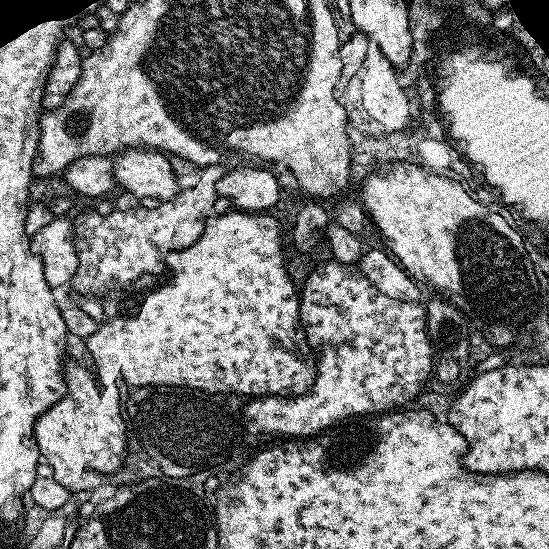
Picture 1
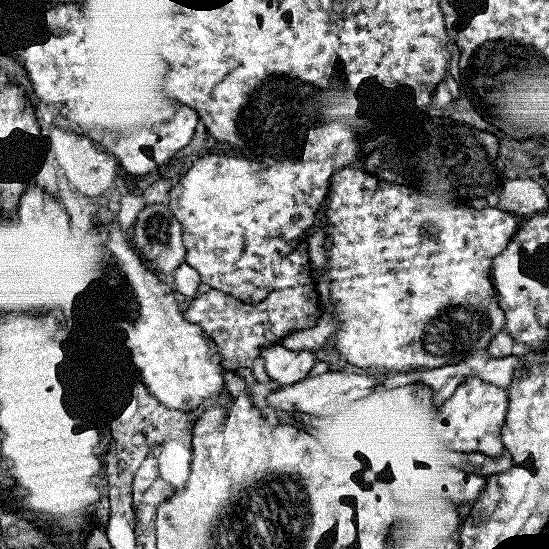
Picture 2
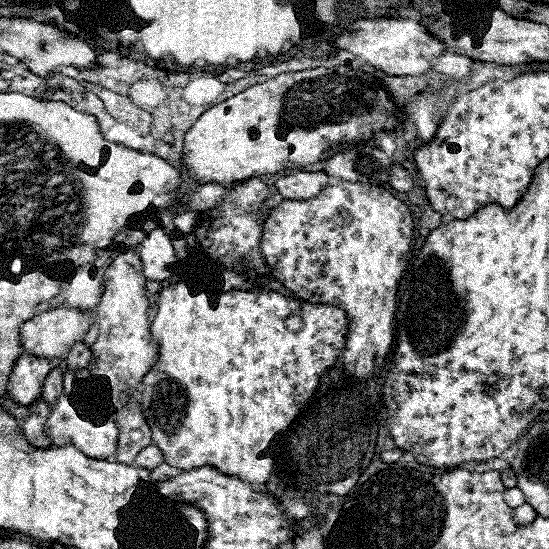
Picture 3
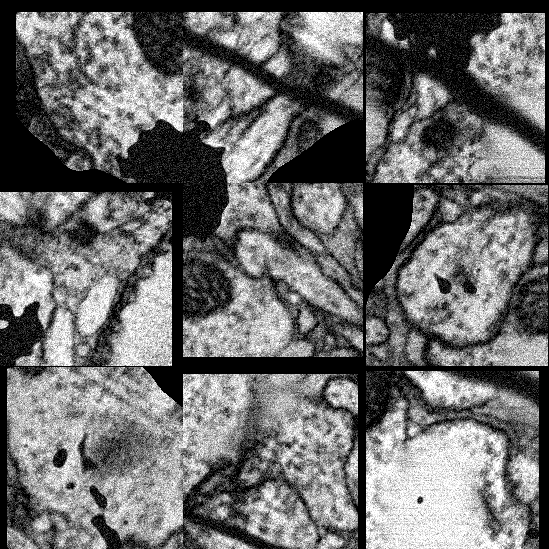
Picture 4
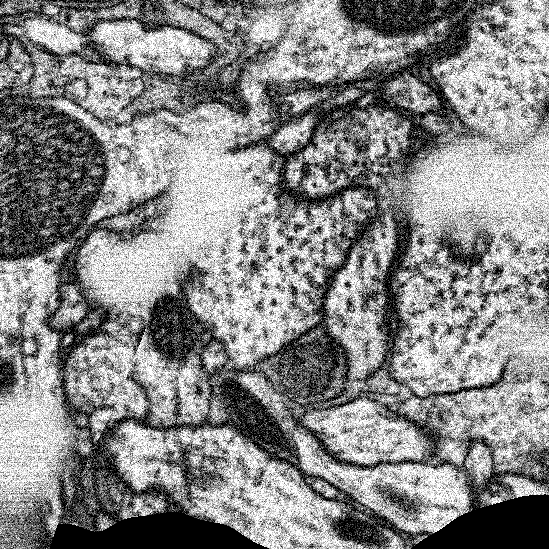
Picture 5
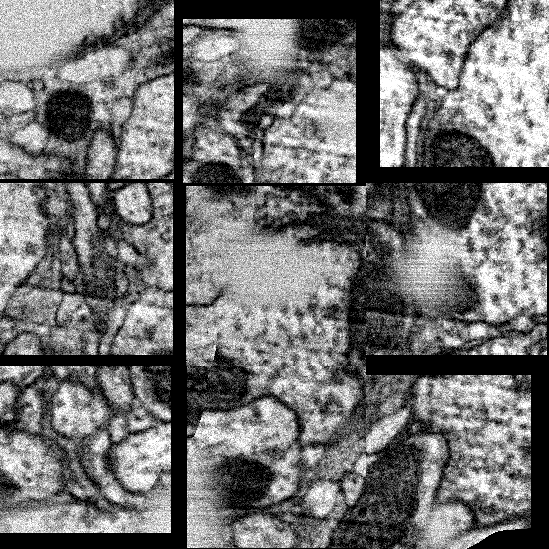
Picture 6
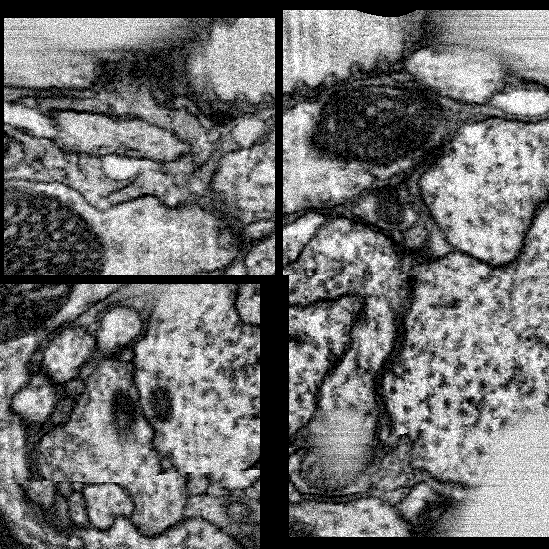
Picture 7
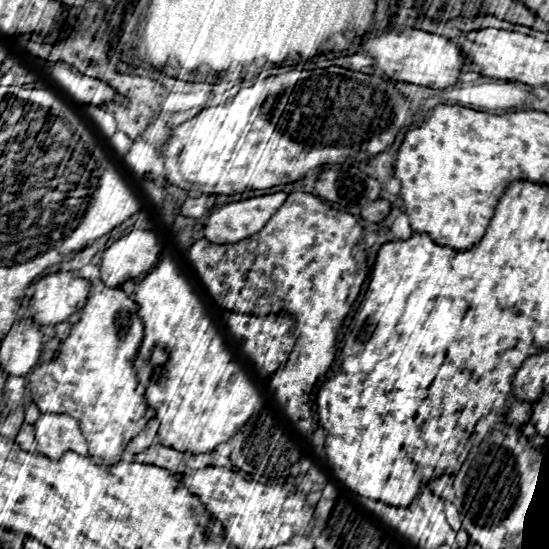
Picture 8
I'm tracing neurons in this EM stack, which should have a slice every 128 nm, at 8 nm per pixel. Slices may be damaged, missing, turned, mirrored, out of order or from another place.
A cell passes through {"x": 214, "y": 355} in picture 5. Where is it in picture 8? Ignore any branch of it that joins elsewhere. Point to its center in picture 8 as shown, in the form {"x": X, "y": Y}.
{"x": 142, "y": 442}

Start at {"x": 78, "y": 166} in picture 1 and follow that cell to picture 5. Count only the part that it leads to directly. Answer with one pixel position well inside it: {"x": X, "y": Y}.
{"x": 74, "y": 306}

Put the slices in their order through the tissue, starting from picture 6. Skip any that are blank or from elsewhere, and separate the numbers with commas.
6, 4, 2, 3, 1, 8, 7, 5

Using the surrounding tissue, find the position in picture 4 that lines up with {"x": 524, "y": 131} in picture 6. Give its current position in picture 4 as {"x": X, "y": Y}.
{"x": 165, "y": 110}

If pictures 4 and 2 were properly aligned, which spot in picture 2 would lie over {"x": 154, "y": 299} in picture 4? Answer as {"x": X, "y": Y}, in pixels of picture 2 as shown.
{"x": 82, "y": 456}

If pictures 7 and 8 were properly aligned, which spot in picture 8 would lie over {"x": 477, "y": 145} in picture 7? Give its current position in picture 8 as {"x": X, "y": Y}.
{"x": 458, "y": 134}

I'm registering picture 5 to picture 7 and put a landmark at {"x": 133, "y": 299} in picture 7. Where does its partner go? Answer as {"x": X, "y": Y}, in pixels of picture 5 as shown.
{"x": 157, "y": 215}

